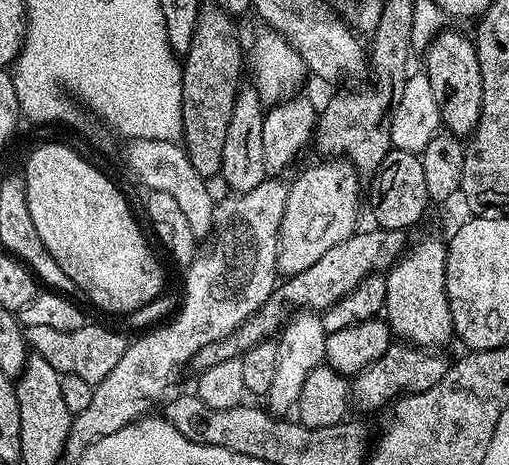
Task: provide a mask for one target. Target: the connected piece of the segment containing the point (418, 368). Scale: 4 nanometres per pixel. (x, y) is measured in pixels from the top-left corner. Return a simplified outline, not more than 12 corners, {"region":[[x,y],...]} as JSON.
{"region":[[391,344],[351,378],[351,402],[375,410],[443,380],[441,352]]}

